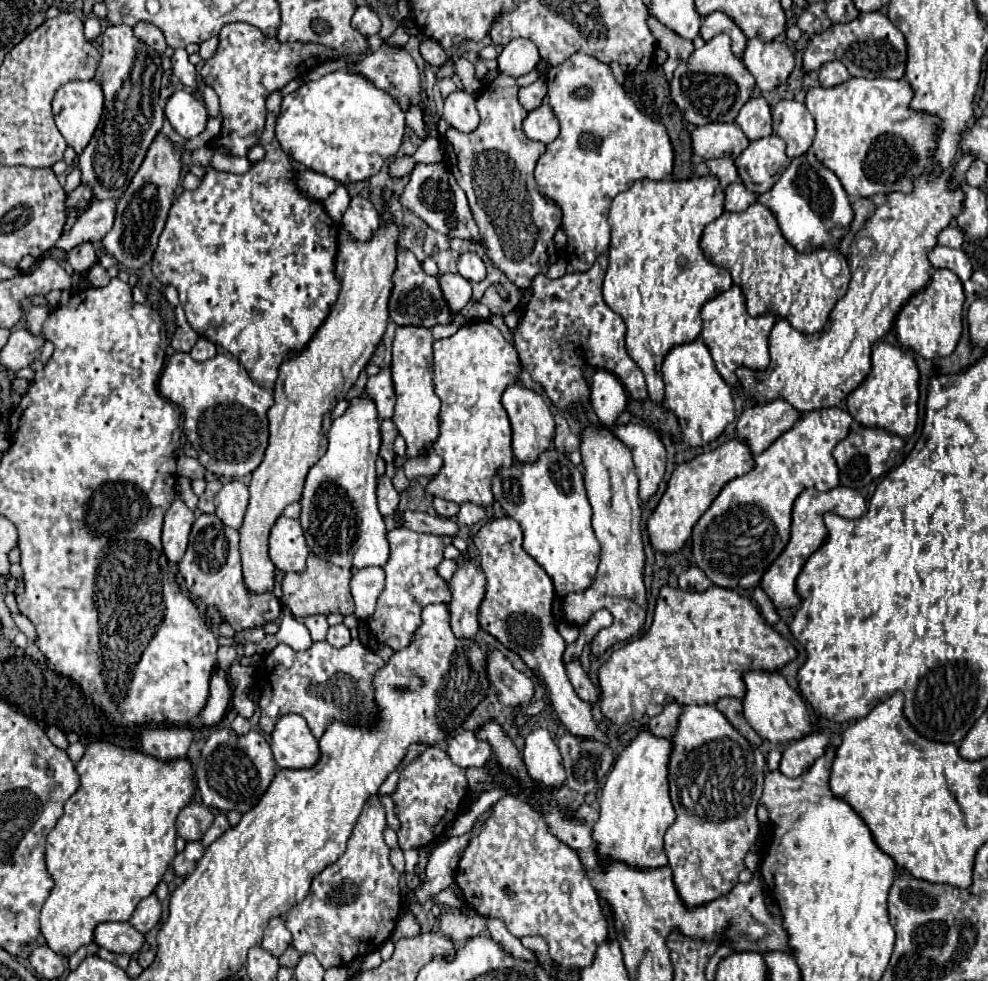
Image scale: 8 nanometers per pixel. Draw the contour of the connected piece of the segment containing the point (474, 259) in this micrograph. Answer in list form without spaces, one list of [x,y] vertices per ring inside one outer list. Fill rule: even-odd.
[[[476,252],[460,254],[458,260],[456,260],[456,268],[458,268],[458,274],[464,276],[466,280],[470,280],[470,282],[480,282],[486,276],[484,262]]]

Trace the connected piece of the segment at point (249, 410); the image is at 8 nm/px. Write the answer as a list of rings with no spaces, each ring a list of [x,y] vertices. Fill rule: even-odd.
[[[176,352],[166,362],[158,388],[164,398],[184,410],[184,434],[208,472],[242,478],[258,468],[268,446],[266,412],[274,398],[250,380],[234,356],[216,354],[206,362],[196,362],[190,354]]]

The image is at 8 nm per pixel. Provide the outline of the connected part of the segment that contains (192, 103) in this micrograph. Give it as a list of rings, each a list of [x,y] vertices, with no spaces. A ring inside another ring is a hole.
[[[178,90],[166,102],[166,118],[182,138],[196,138],[206,128],[208,112],[192,92]]]

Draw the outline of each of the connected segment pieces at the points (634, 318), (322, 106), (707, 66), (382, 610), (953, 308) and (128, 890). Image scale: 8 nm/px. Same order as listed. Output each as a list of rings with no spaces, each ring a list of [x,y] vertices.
[[[706,174],[706,176],[694,176],[690,180],[638,180],[634,182],[626,192],[620,192],[614,200],[612,200],[612,206],[610,206],[610,214],[608,214],[608,224],[612,228],[612,242],[610,242],[610,264],[608,264],[608,270],[606,270],[606,278],[604,278],[604,286],[602,286],[602,292],[604,292],[604,302],[610,310],[614,310],[616,314],[622,316],[624,324],[626,324],[626,350],[630,354],[630,358],[640,366],[640,370],[644,372],[646,376],[646,384],[648,384],[648,394],[650,394],[650,400],[654,402],[662,402],[664,400],[664,382],[662,382],[662,372],[660,372],[660,366],[662,366],[662,360],[666,356],[666,352],[672,348],[672,346],[678,346],[678,344],[684,344],[684,342],[692,342],[700,336],[700,330],[702,330],[702,318],[700,318],[700,310],[704,306],[704,302],[708,302],[710,298],[718,296],[720,292],[728,290],[734,282],[732,282],[732,276],[726,268],[720,268],[716,264],[712,264],[702,248],[700,248],[700,238],[702,238],[702,230],[706,228],[706,224],[710,224],[712,220],[716,220],[720,214],[724,212],[724,190],[720,186],[720,180],[712,174]]]
[[[338,70],[322,76],[320,80],[306,82],[296,92],[284,96],[282,110],[276,120],[276,138],[282,150],[292,156],[292,160],[318,174],[330,176],[336,182],[350,184],[368,180],[370,176],[378,174],[384,162],[398,152],[404,136],[404,126],[404,112],[402,108],[398,108],[398,104],[394,104],[394,96],[390,96],[390,92],[374,88],[374,84],[370,84],[370,80],[366,80],[366,76],[358,72]]]
[[[726,34],[714,36],[702,48],[696,48],[690,58],[678,64],[670,82],[672,100],[684,114],[686,122],[702,126],[708,122],[734,122],[740,108],[752,96],[754,78],[738,56],[730,50],[730,38]]]
[[[388,532],[390,542],[390,560],[384,566],[386,572],[386,588],[378,598],[376,612],[372,622],[368,622],[372,634],[378,638],[382,646],[390,646],[392,650],[404,648],[420,626],[420,610],[426,604],[450,602],[448,584],[436,574],[436,566],[444,558],[444,542],[432,534],[420,532]]]
[[[942,268],[934,270],[930,284],[912,296],[912,300],[900,310],[896,318],[896,334],[898,340],[912,348],[916,354],[922,352],[924,358],[940,358],[950,356],[962,334],[962,306],[964,306],[964,290],[960,278]]]
[[[92,742],[92,744],[88,744],[86,754],[76,764],[76,772],[80,776],[80,788],[64,804],[64,814],[58,820],[58,824],[54,826],[54,830],[48,834],[48,840],[46,840],[46,870],[52,876],[54,886],[52,886],[52,892],[50,892],[48,900],[42,906],[40,926],[42,926],[42,934],[46,938],[48,948],[58,952],[60,956],[72,956],[80,946],[86,946],[86,944],[94,942],[94,930],[96,930],[98,924],[130,920],[136,904],[156,890],[156,886],[160,884],[160,880],[162,880],[162,876],[164,876],[164,872],[168,868],[168,864],[176,856],[176,848],[174,848],[174,840],[176,840],[176,826],[174,826],[174,822],[176,822],[176,816],[190,802],[190,798],[194,794],[192,770],[190,770],[190,762],[188,760],[160,762],[160,760],[154,760],[152,756],[148,756],[148,754],[142,754],[142,752],[136,752],[136,750],[124,750],[124,748],[118,748],[118,746],[108,744],[108,742]]]

